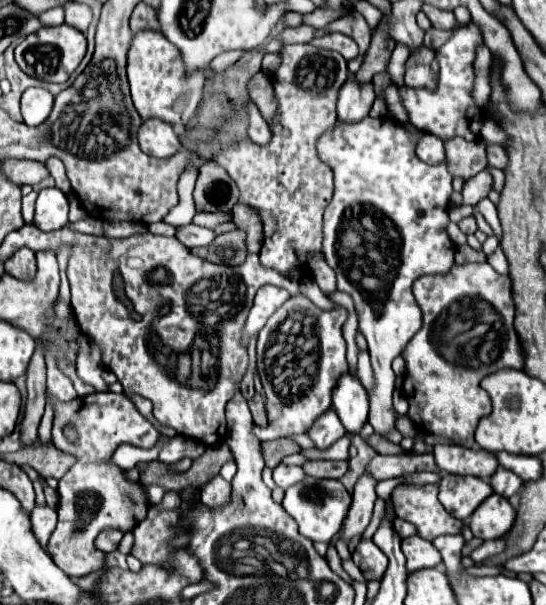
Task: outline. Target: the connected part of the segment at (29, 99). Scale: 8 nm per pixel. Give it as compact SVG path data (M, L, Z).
M30 87L22 93L22 119L26 125L40 125L52 111L54 95L42 87Z

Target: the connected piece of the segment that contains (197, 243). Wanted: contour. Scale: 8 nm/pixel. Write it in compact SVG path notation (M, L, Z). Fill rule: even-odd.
M184 225L178 229L176 233L178 241L184 243L188 249L194 249L194 247L204 247L208 243L212 243L212 239L216 237L214 231L206 229L206 227L198 227L198 225Z

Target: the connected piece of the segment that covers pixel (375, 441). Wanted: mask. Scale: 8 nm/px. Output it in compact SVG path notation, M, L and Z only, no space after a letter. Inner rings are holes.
M372 433L372 435L366 439L366 443L372 445L372 447L374 447L378 453L382 453L382 455L396 455L396 453L404 453L404 451L400 449L400 445L394 445L394 443L386 441L386 439L376 433Z

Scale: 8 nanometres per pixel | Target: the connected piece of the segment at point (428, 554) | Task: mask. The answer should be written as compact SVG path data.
M418 535L402 539L402 553L406 557L408 573L424 567L438 567L442 563L440 551L432 545L432 541L426 541Z

